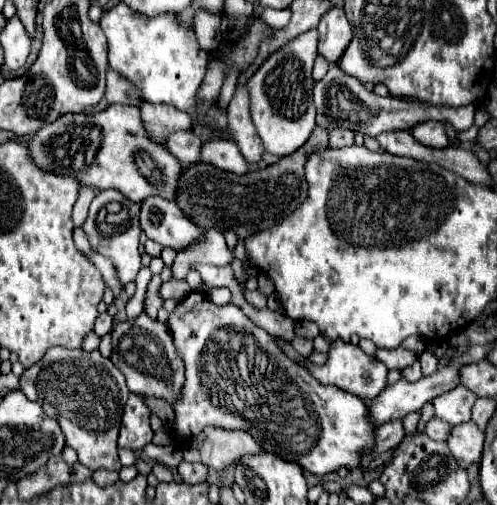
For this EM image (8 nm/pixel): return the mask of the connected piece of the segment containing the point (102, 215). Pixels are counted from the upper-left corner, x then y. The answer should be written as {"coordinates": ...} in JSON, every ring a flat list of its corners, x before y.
{"coordinates":[[101,190,93,198,93,202,89,206,89,216,83,224,83,230,89,238,93,252,99,252,113,262,113,268,115,268,121,288,125,288,129,282,133,282,141,268,141,256,139,256,141,226,137,220,137,212,139,212,137,204,131,200,125,200,125,196,121,196,121,192]]}

